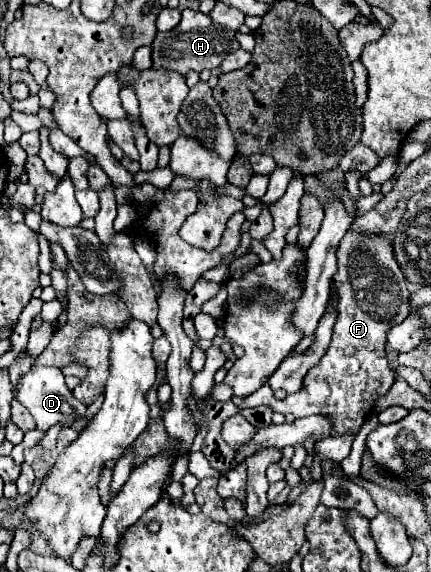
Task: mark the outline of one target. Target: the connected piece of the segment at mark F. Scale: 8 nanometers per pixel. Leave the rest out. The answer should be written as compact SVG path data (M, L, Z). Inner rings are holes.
M348 230L348 234L340 240L338 246L338 270L334 274L334 286L340 294L340 304L338 304L338 320L334 326L332 342L326 354L322 356L320 364L308 370L304 378L304 388L292 396L286 396L284 400L270 400L270 408L280 414L292 414L294 418L306 418L312 414L326 414L332 418L332 434L330 436L340 436L340 434L358 434L362 428L364 420L370 416L374 400L384 396L390 386L394 384L394 370L390 368L390 362L386 358L386 334L392 326L400 324L408 314L410 314L410 292L408 292L408 282L400 270L400 266L394 260L392 244L388 236L384 234L364 234L362 230Z

